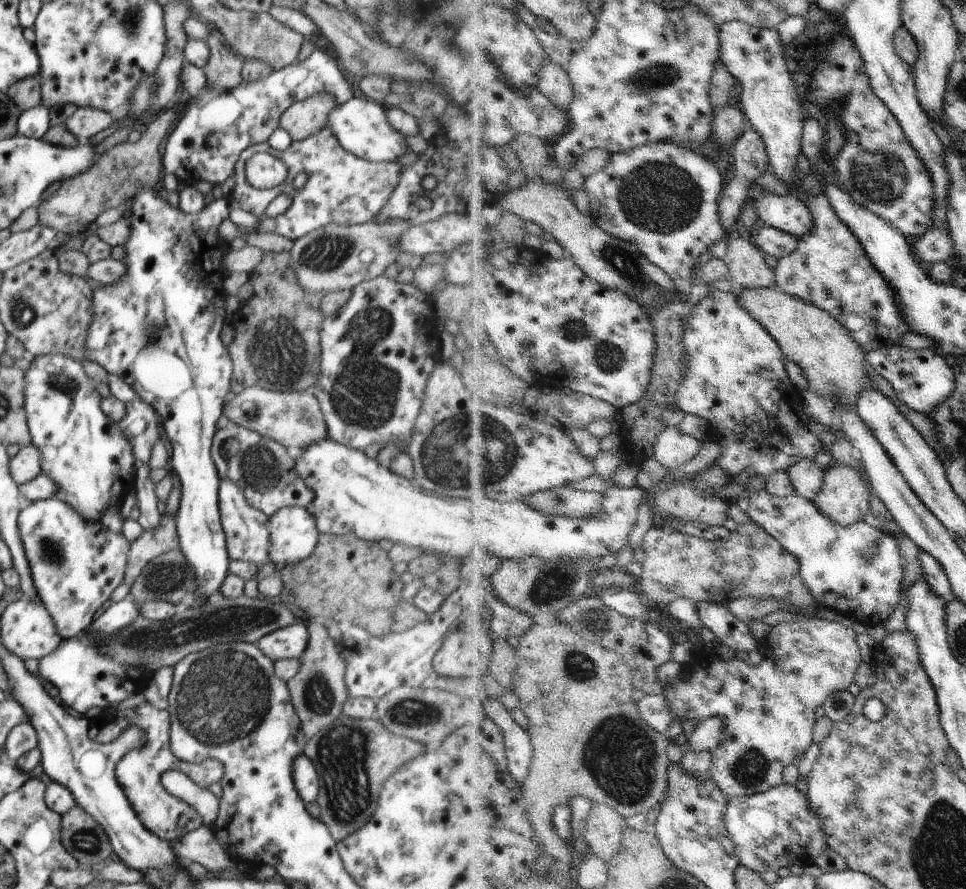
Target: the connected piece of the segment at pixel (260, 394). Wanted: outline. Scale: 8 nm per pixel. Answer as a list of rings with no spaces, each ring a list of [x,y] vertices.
[[[248,387],[239,393],[230,393],[223,406],[223,413],[232,424],[256,430],[262,436],[274,439],[293,453],[304,450],[312,442],[329,438],[328,428],[311,391],[271,391],[260,387]]]

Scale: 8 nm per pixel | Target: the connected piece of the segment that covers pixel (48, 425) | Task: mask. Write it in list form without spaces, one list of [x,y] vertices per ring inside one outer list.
[[[48,354],[32,356],[31,361],[30,367],[25,371],[24,410],[31,444],[40,450],[41,474],[46,474],[50,480],[56,482],[58,492],[54,497],[70,504],[80,516],[84,516],[84,520],[98,522],[110,506],[122,504],[122,498],[128,492],[135,492],[132,444],[122,434],[118,423],[100,410],[102,397],[95,389],[96,383],[86,376],[84,366],[78,360],[72,360],[64,354]]]

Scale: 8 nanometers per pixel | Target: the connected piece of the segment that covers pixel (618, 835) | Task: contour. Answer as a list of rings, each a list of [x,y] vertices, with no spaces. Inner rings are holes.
[[[593,803],[584,839],[591,847],[592,854],[609,863],[624,848],[624,830],[629,826],[628,819],[609,804]]]

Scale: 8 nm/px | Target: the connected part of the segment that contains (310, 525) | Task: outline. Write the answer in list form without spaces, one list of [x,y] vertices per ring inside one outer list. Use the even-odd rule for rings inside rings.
[[[281,508],[269,517],[270,532],[269,561],[278,569],[288,564],[298,564],[306,560],[319,540],[318,528],[314,516],[300,508]]]

